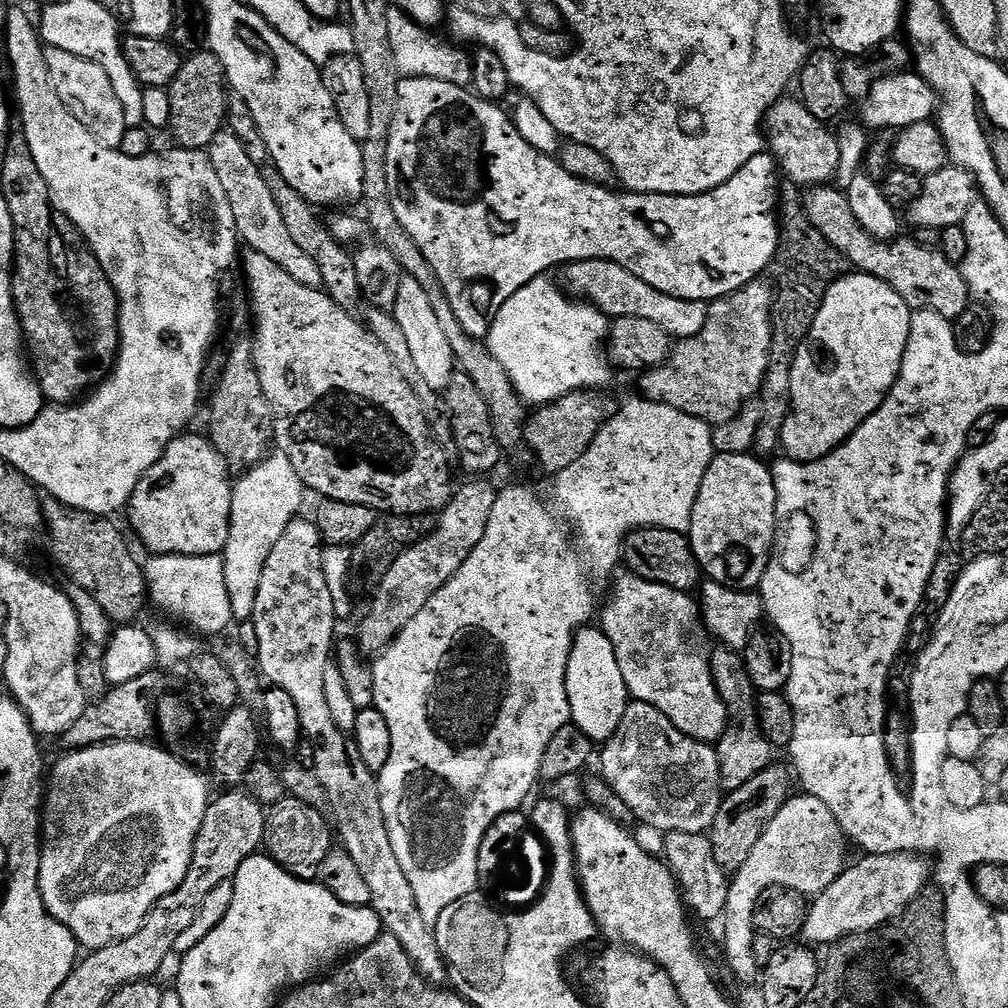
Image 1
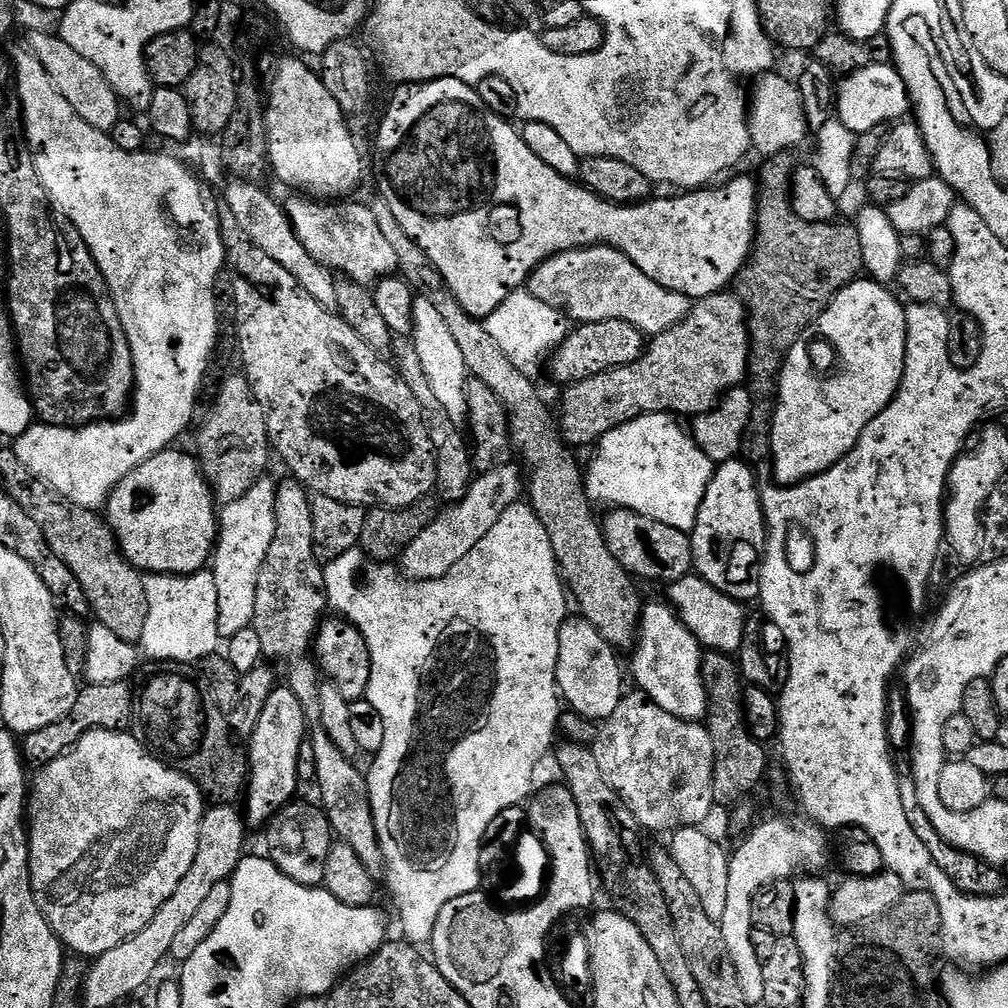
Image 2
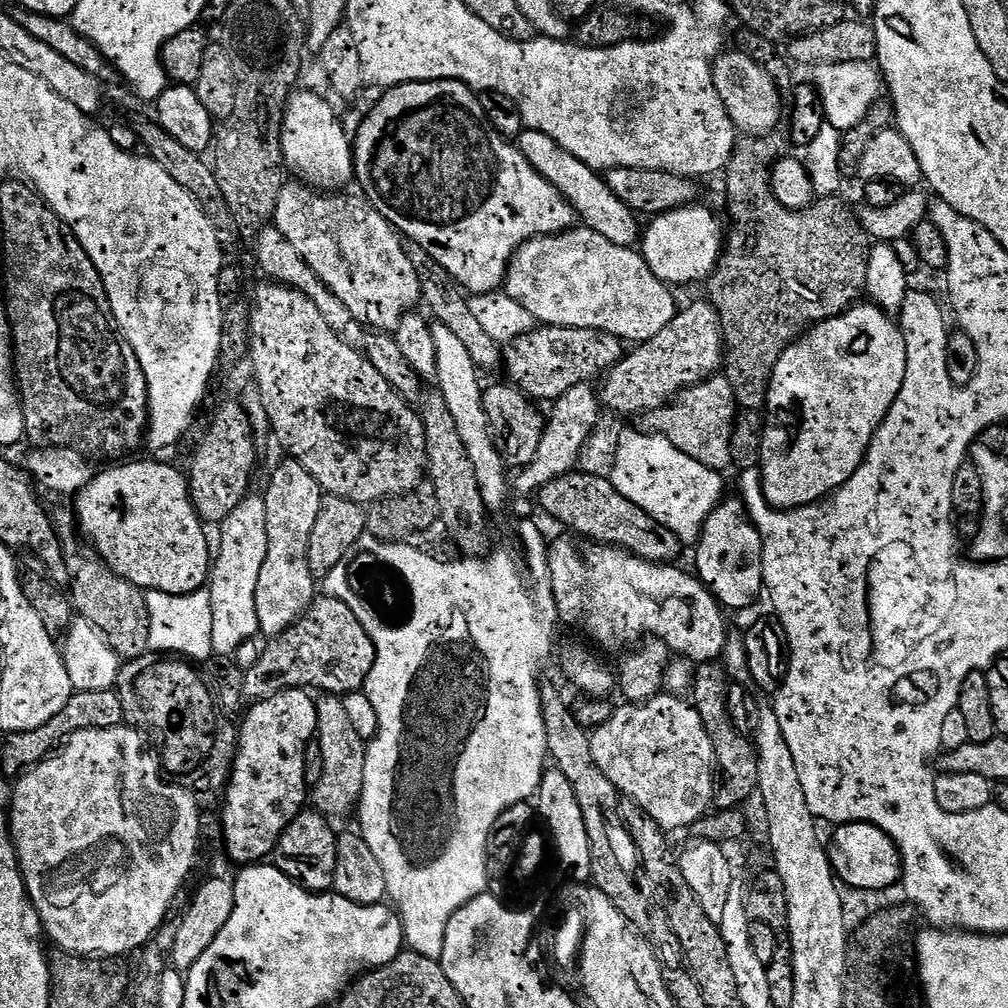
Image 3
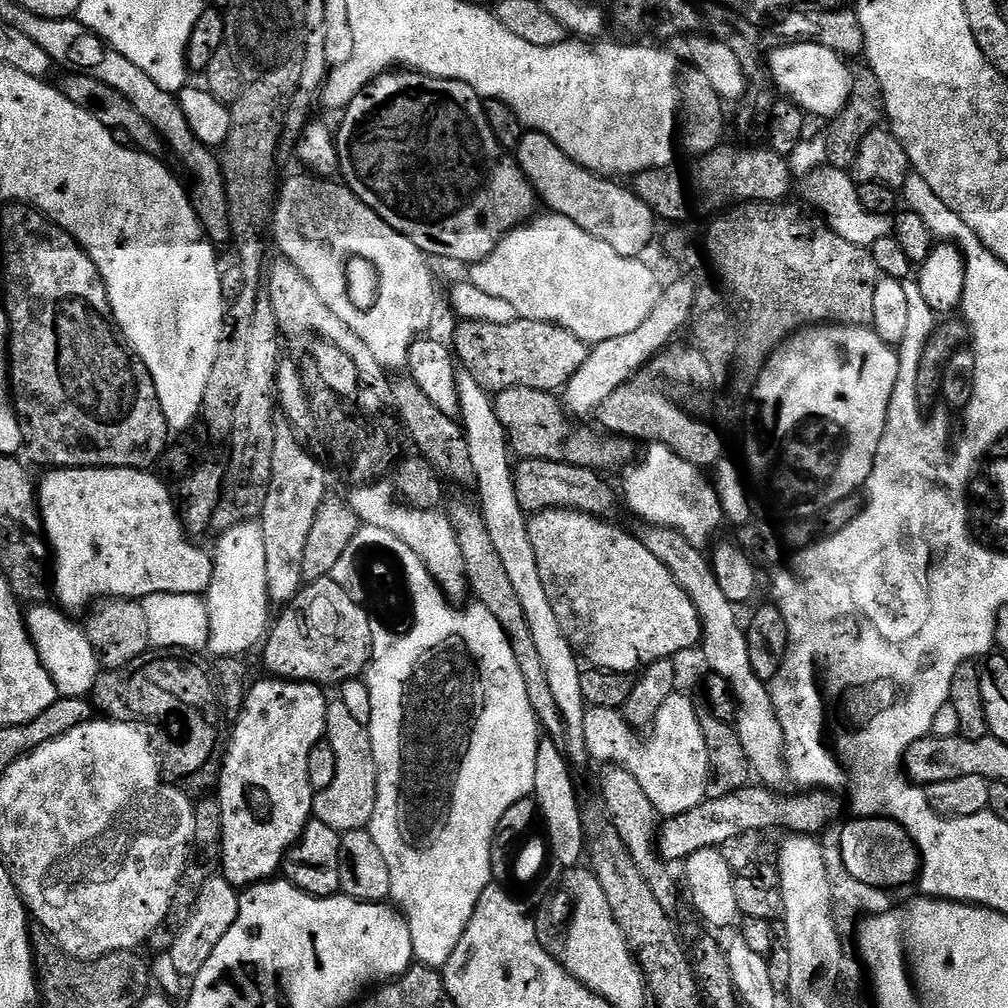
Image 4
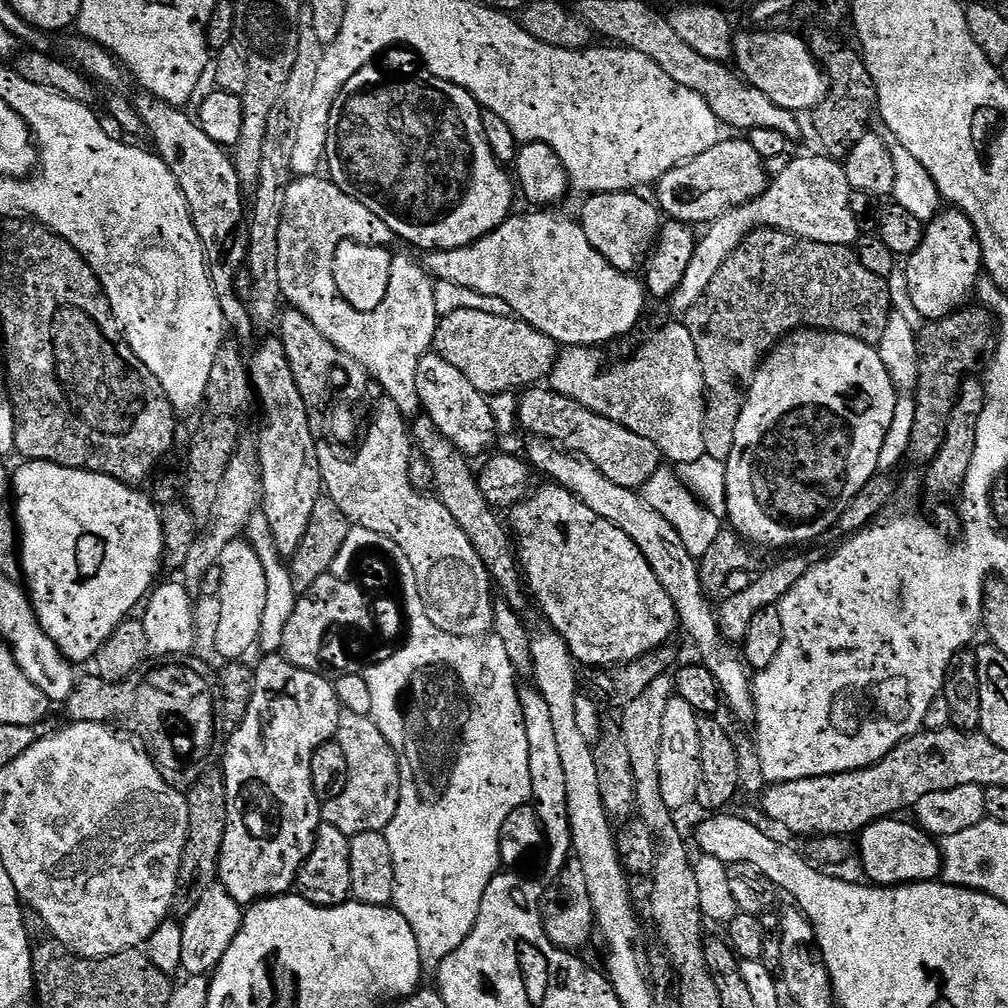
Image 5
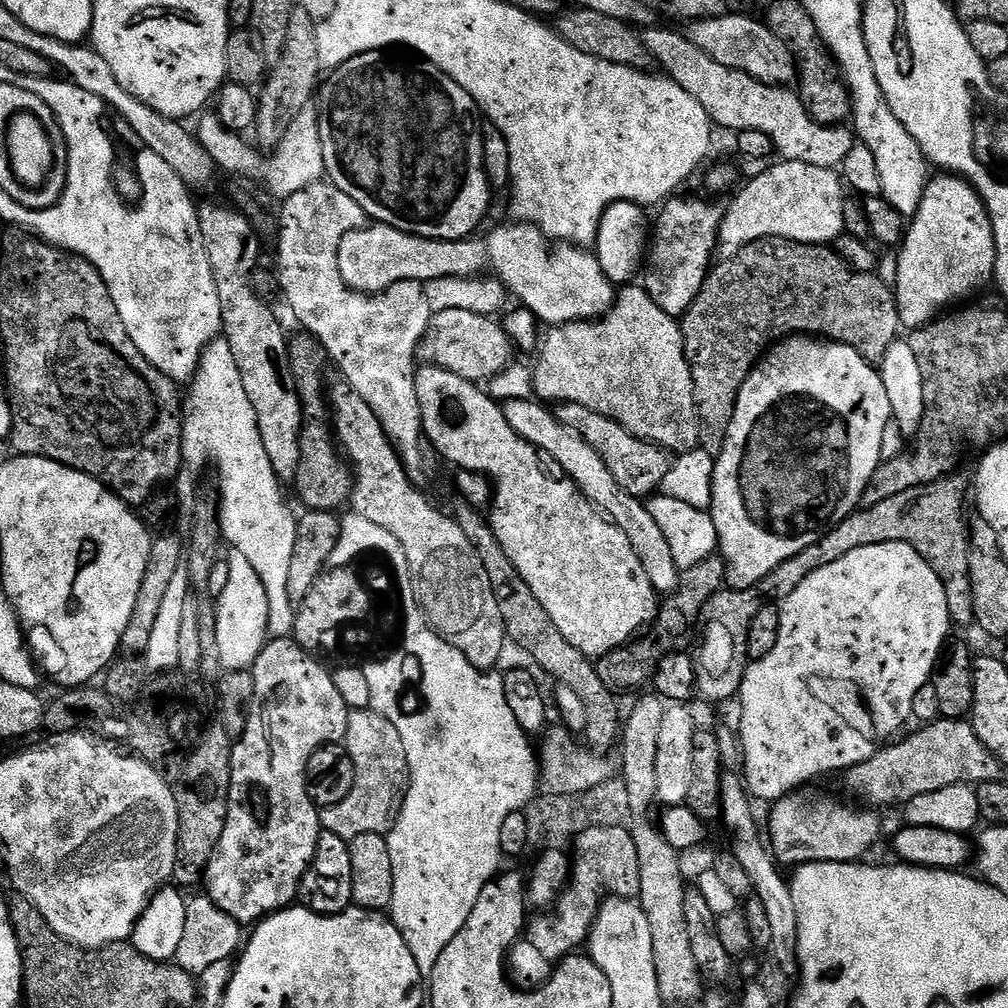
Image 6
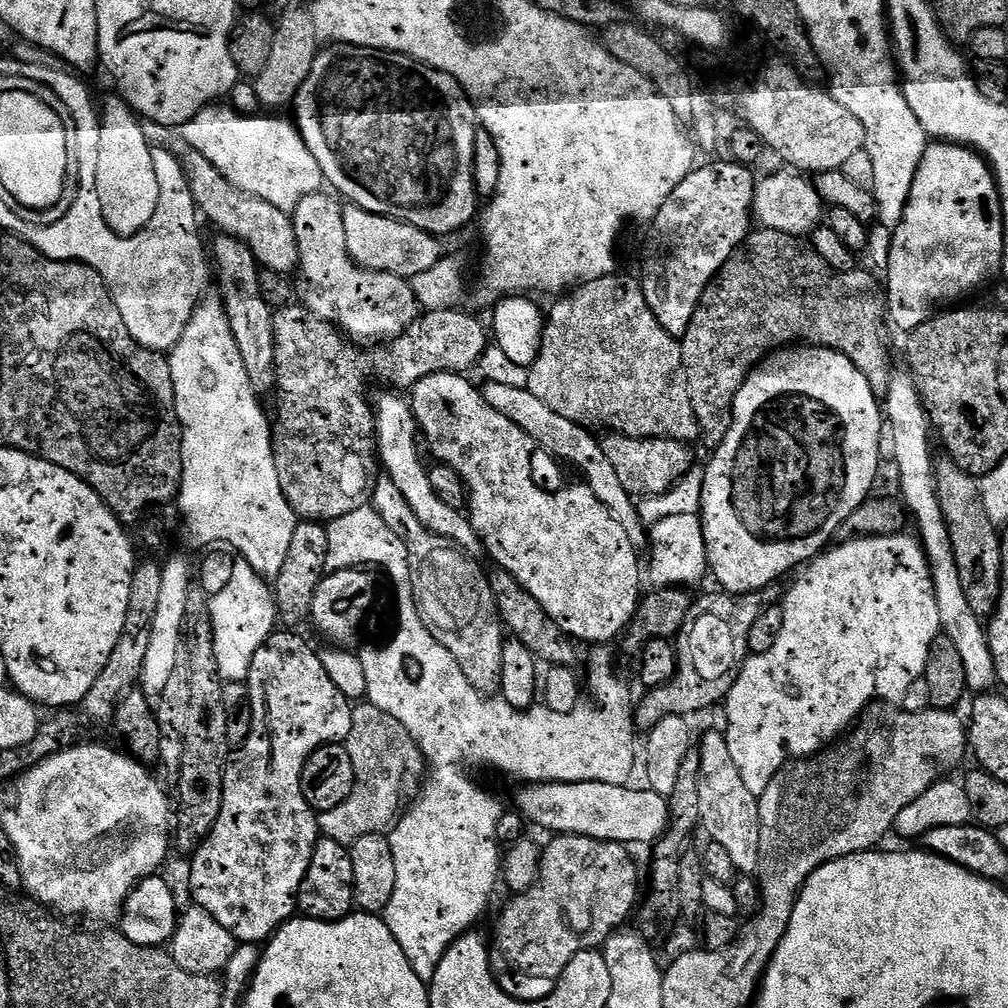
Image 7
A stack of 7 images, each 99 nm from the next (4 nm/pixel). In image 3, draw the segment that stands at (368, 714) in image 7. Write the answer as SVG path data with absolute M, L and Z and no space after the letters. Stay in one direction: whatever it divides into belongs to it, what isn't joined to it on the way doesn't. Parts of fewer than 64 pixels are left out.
M324 694L316 700L315 739L321 746L322 778L311 789L310 804L315 811L329 818L348 816L357 811L360 796L364 793L366 770L366 742L358 738L350 717L346 714L343 699L336 694Z

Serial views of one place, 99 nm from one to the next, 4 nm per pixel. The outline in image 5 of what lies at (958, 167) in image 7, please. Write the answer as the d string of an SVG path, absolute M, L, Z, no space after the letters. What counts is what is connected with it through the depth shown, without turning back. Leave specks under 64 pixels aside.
M949 207L927 221L921 245L906 260L910 294L921 321L941 320L952 312L961 311L975 293L983 267L980 239L965 212Z

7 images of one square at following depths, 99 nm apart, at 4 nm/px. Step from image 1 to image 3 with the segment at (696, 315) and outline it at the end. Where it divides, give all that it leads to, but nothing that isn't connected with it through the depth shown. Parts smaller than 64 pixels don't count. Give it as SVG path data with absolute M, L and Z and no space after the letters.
M585 226L527 240L508 263L508 274L502 288L506 295L518 302L518 306L530 310L533 321L541 325L602 330L625 342L643 342L654 338L654 334L667 326L678 311L678 303L672 297L673 289L653 274L635 247L616 246L610 239Z

